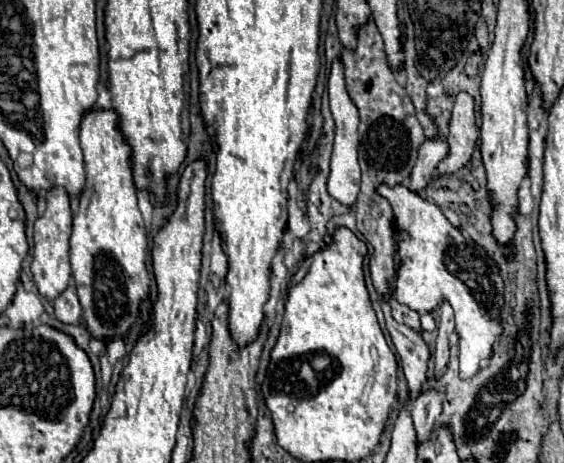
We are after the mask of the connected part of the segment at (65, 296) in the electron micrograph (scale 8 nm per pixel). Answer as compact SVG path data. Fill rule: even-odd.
M71 283L59 295L59 299L53 301L53 307L55 307L57 319L61 319L63 323L79 323L83 309L81 309L81 303L79 303L79 297L77 297L77 291L75 291L75 283Z

